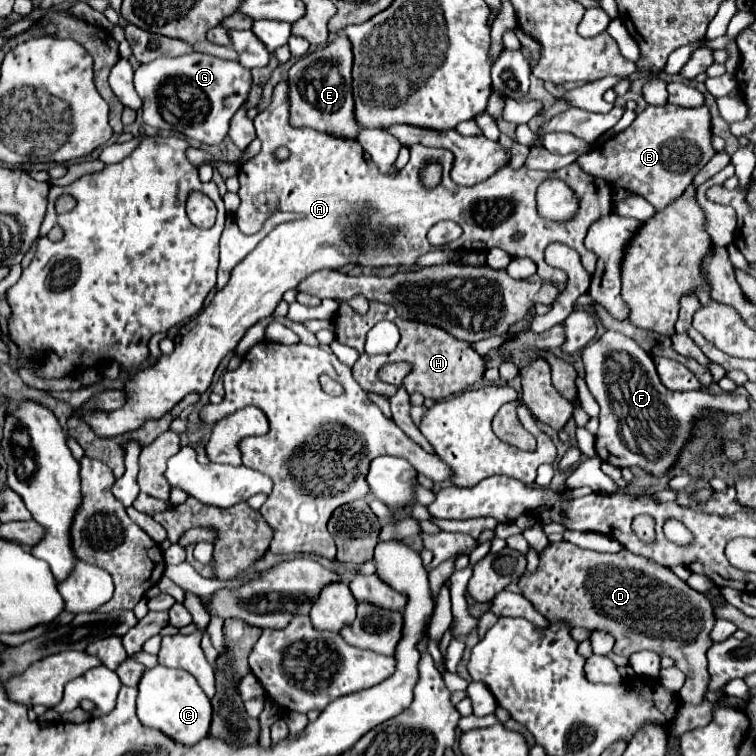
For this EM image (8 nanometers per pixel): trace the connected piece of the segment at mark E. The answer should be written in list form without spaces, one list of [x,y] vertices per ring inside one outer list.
[[[340,35],[336,41],[326,47],[318,47],[312,53],[298,59],[290,73],[290,123],[294,127],[310,127],[324,131],[334,137],[356,139],[364,129],[354,119],[354,99],[352,99],[352,47],[346,35]]]

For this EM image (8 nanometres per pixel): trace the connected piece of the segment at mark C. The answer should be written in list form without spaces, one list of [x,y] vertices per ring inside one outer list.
[[[156,665],[154,669],[146,669],[144,677],[138,685],[138,719],[152,729],[164,731],[166,737],[182,743],[186,747],[198,743],[208,735],[210,729],[210,699],[188,671],[182,669],[166,669]]]

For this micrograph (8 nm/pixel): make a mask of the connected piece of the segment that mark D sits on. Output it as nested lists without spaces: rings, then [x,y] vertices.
[[[560,541],[560,543],[550,543],[540,551],[540,565],[536,573],[522,575],[518,587],[522,595],[534,605],[534,609],[542,613],[550,623],[560,621],[590,631],[610,631],[612,637],[616,639],[616,655],[628,657],[636,651],[650,649],[660,657],[674,659],[674,665],[682,673],[686,673],[686,683],[680,689],[682,701],[694,705],[702,703],[708,685],[706,651],[712,647],[708,633],[716,619],[708,599],[702,593],[688,587],[668,567],[662,567],[652,559],[642,559],[640,555],[632,555],[626,549],[622,549],[620,553],[600,553],[600,551],[582,549],[568,541]]]

